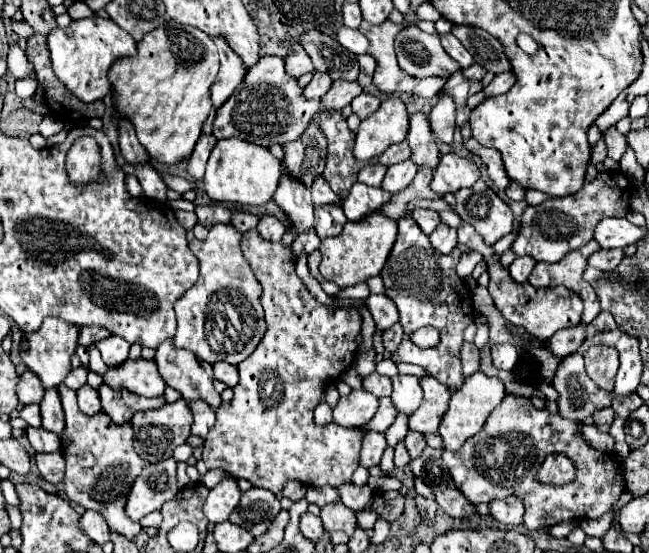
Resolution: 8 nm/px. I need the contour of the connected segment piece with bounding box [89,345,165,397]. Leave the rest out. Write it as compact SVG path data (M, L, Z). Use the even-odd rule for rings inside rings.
M93 345L91 349L91 371L99 373L107 385L125 387L131 393L143 397L161 397L165 391L165 381L157 373L155 361L125 361L119 367L107 367L99 355L99 349Z

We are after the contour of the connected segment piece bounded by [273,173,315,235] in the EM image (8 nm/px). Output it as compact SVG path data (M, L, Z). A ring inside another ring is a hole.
M285 173L281 175L281 183L273 195L273 201L283 209L289 219L289 225L295 229L297 235L307 233L313 227L313 201L309 197L309 189L299 181L289 181Z

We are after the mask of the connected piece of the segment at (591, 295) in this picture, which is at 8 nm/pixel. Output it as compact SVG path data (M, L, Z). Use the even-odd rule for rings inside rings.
M583 281L583 285L581 285L579 295L581 295L583 303L585 303L585 311L583 311L583 323L591 323L591 321L593 321L593 319L595 319L595 317L601 313L599 299L597 299L597 295L595 295L593 287L591 287L591 285L587 285L585 281Z

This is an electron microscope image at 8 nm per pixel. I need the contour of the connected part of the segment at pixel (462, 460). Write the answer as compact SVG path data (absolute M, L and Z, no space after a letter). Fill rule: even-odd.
M507 395L503 403L489 415L489 421L465 445L451 453L443 451L443 461L451 473L451 479L455 481L457 489L471 501L471 503L489 503L493 499L505 499L509 495L517 495L525 505L525 529L527 531L539 531L547 529L561 521L579 521L579 519L599 519L607 511L613 509L613 505L619 501L621 493L625 491L625 477L621 463L613 459L611 453L603 453L593 449L585 439L583 433L577 429L581 427L575 421L565 421L557 415L545 413L547 409L537 409L531 399ZM549 453L561 453L567 455L575 465L575 481L567 485L545 485L537 481L537 471L545 457Z

